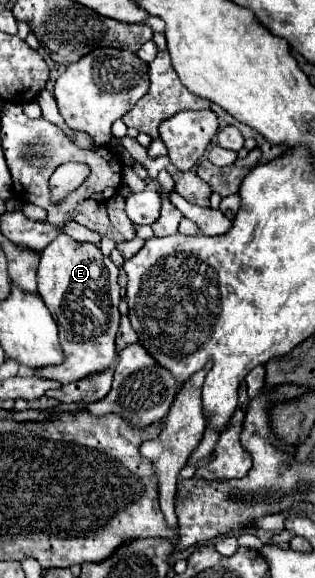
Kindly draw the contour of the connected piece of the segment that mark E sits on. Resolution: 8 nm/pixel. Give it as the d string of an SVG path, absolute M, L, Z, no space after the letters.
M59 233L39 255L39 297L57 319L65 361L63 365L41 369L35 375L55 379L65 385L111 369L117 359L115 335L119 329L119 269L97 245L79 243L67 233Z

